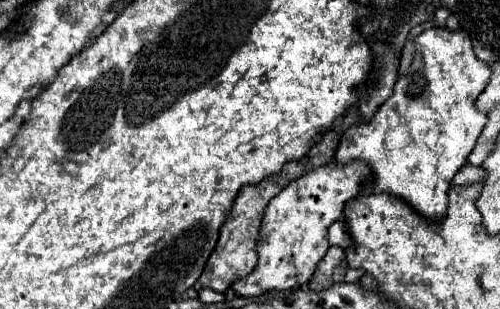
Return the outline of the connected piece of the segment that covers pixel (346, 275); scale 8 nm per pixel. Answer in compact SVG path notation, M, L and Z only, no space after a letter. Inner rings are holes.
M331 246L325 258L317 264L315 274L309 282L311 290L329 288L335 282L357 282L363 276L361 268L349 268L345 262L345 252L339 246Z

